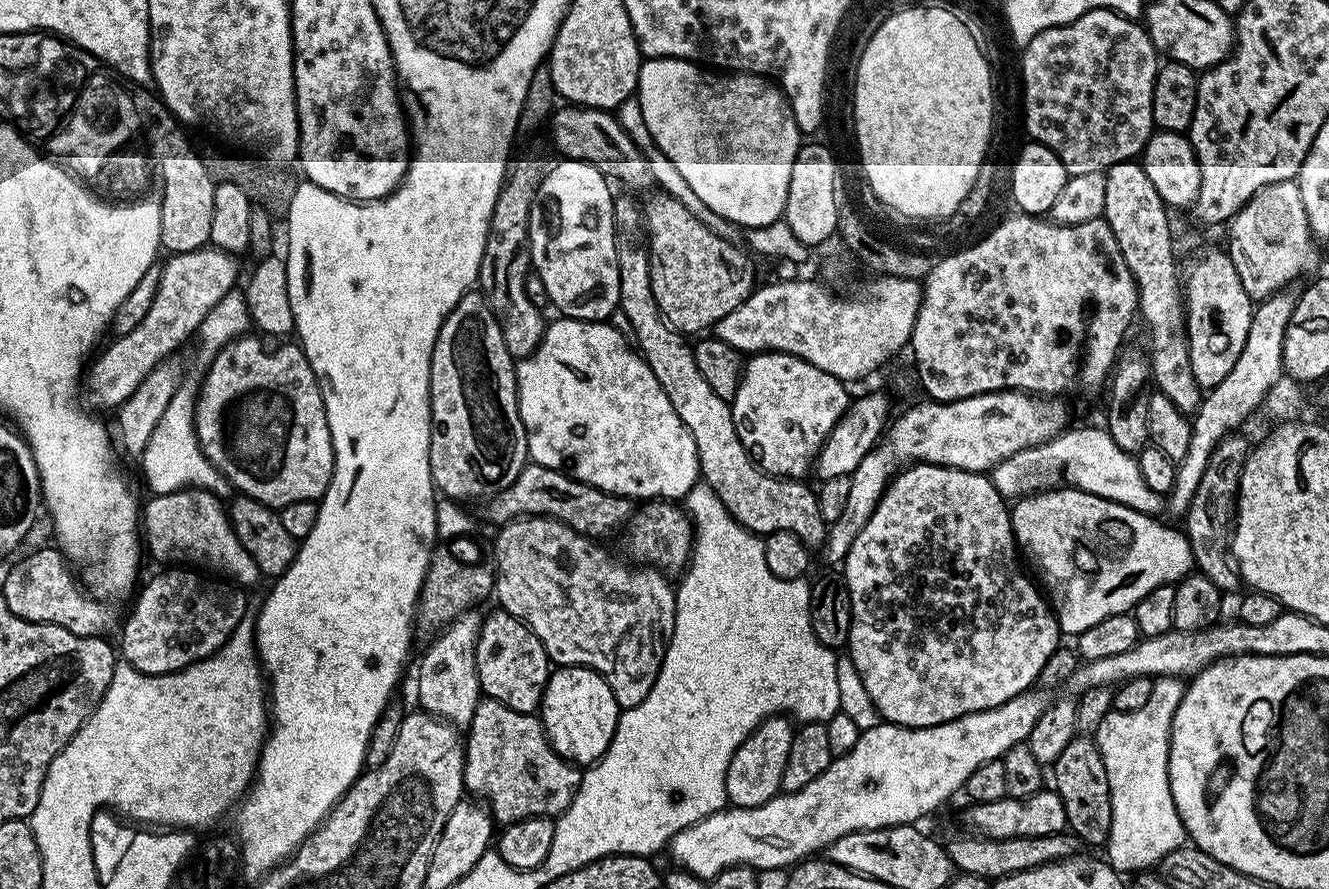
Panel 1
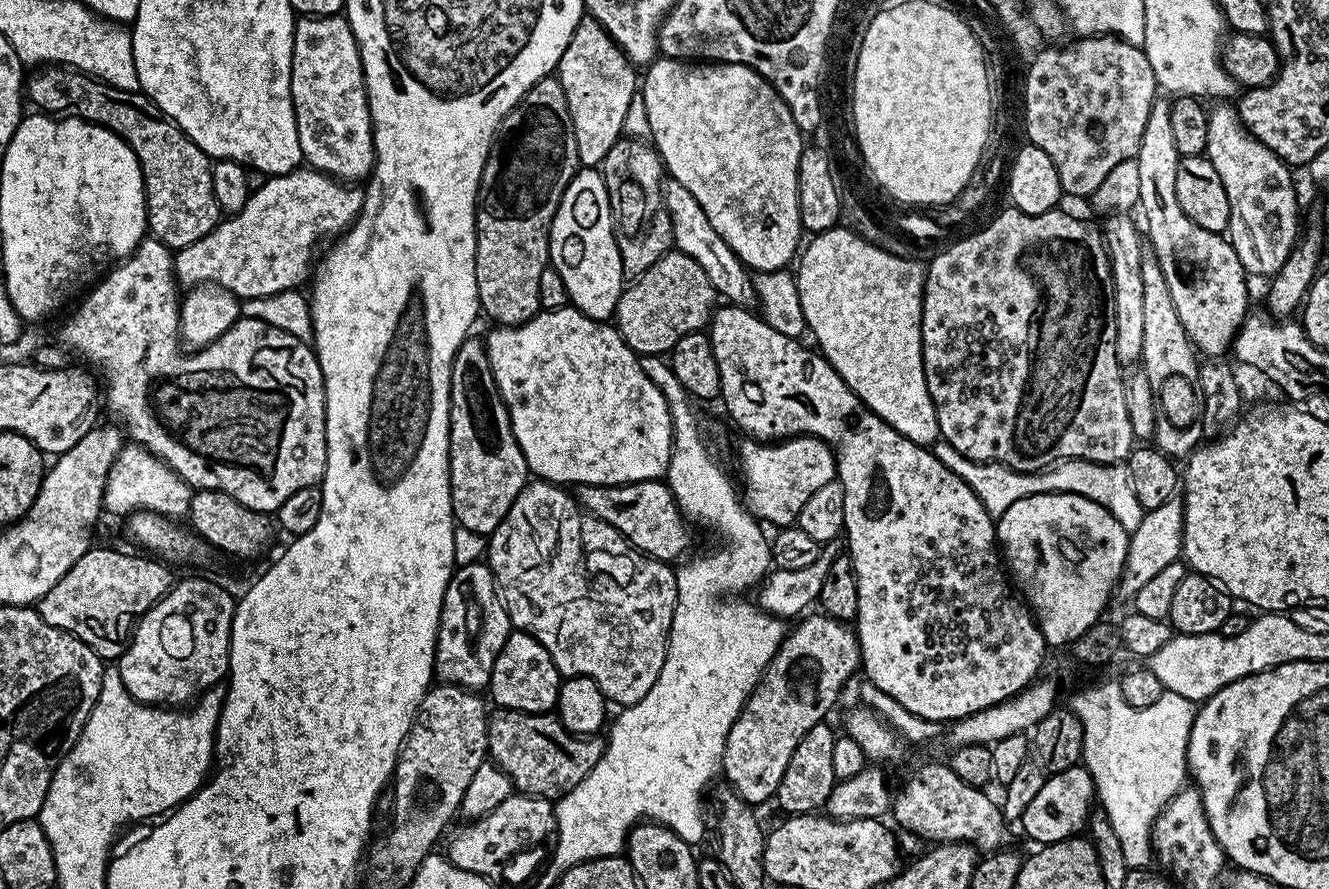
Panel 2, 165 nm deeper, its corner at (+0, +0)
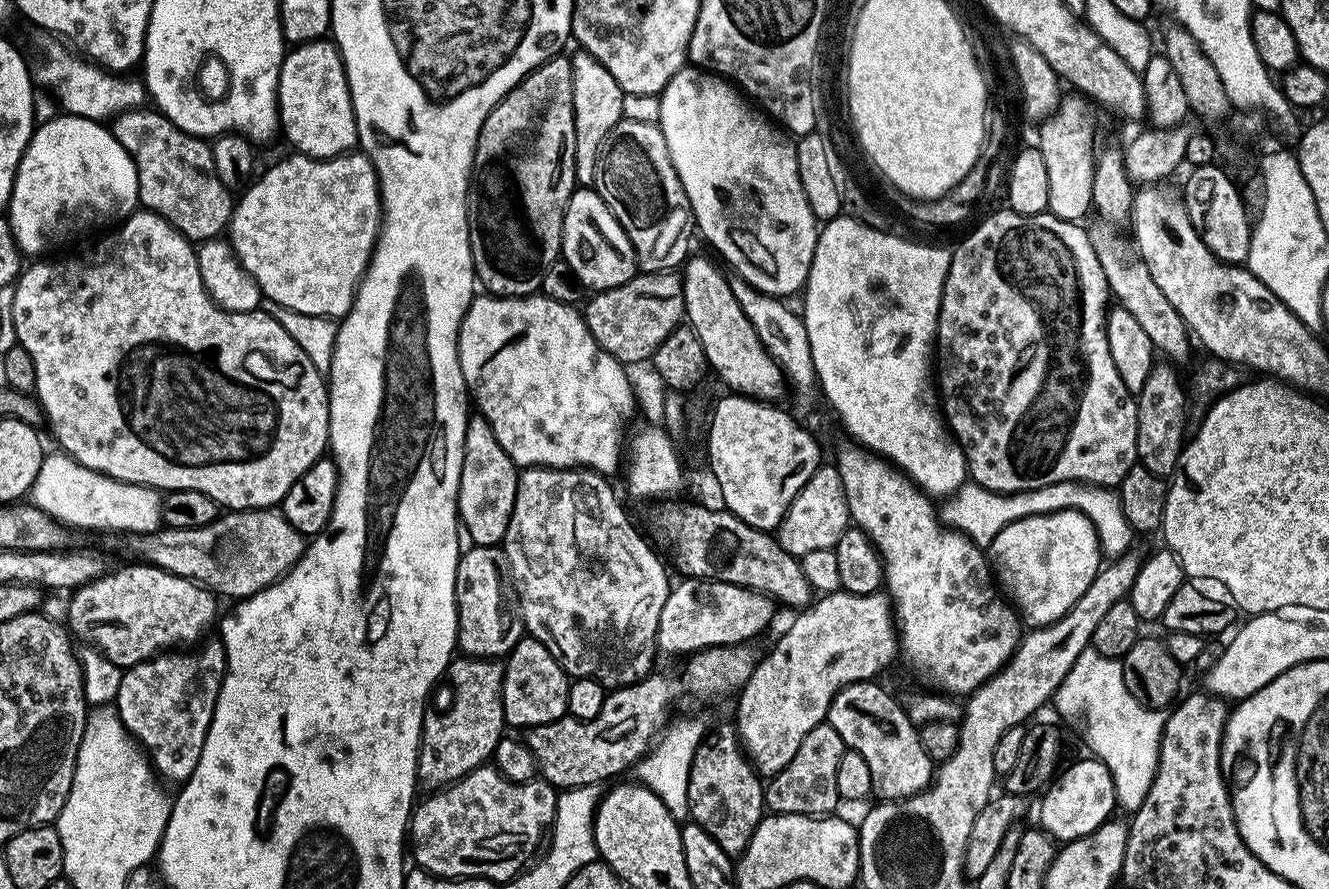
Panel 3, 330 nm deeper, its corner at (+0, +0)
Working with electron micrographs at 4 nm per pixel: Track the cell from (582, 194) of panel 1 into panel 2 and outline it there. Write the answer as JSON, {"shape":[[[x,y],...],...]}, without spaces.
{"shape":[[[581,167],[566,186],[548,235],[548,259],[550,266],[562,274],[562,282],[566,282],[571,307],[601,322],[615,317],[626,277],[612,227],[606,182],[596,168]]]}

